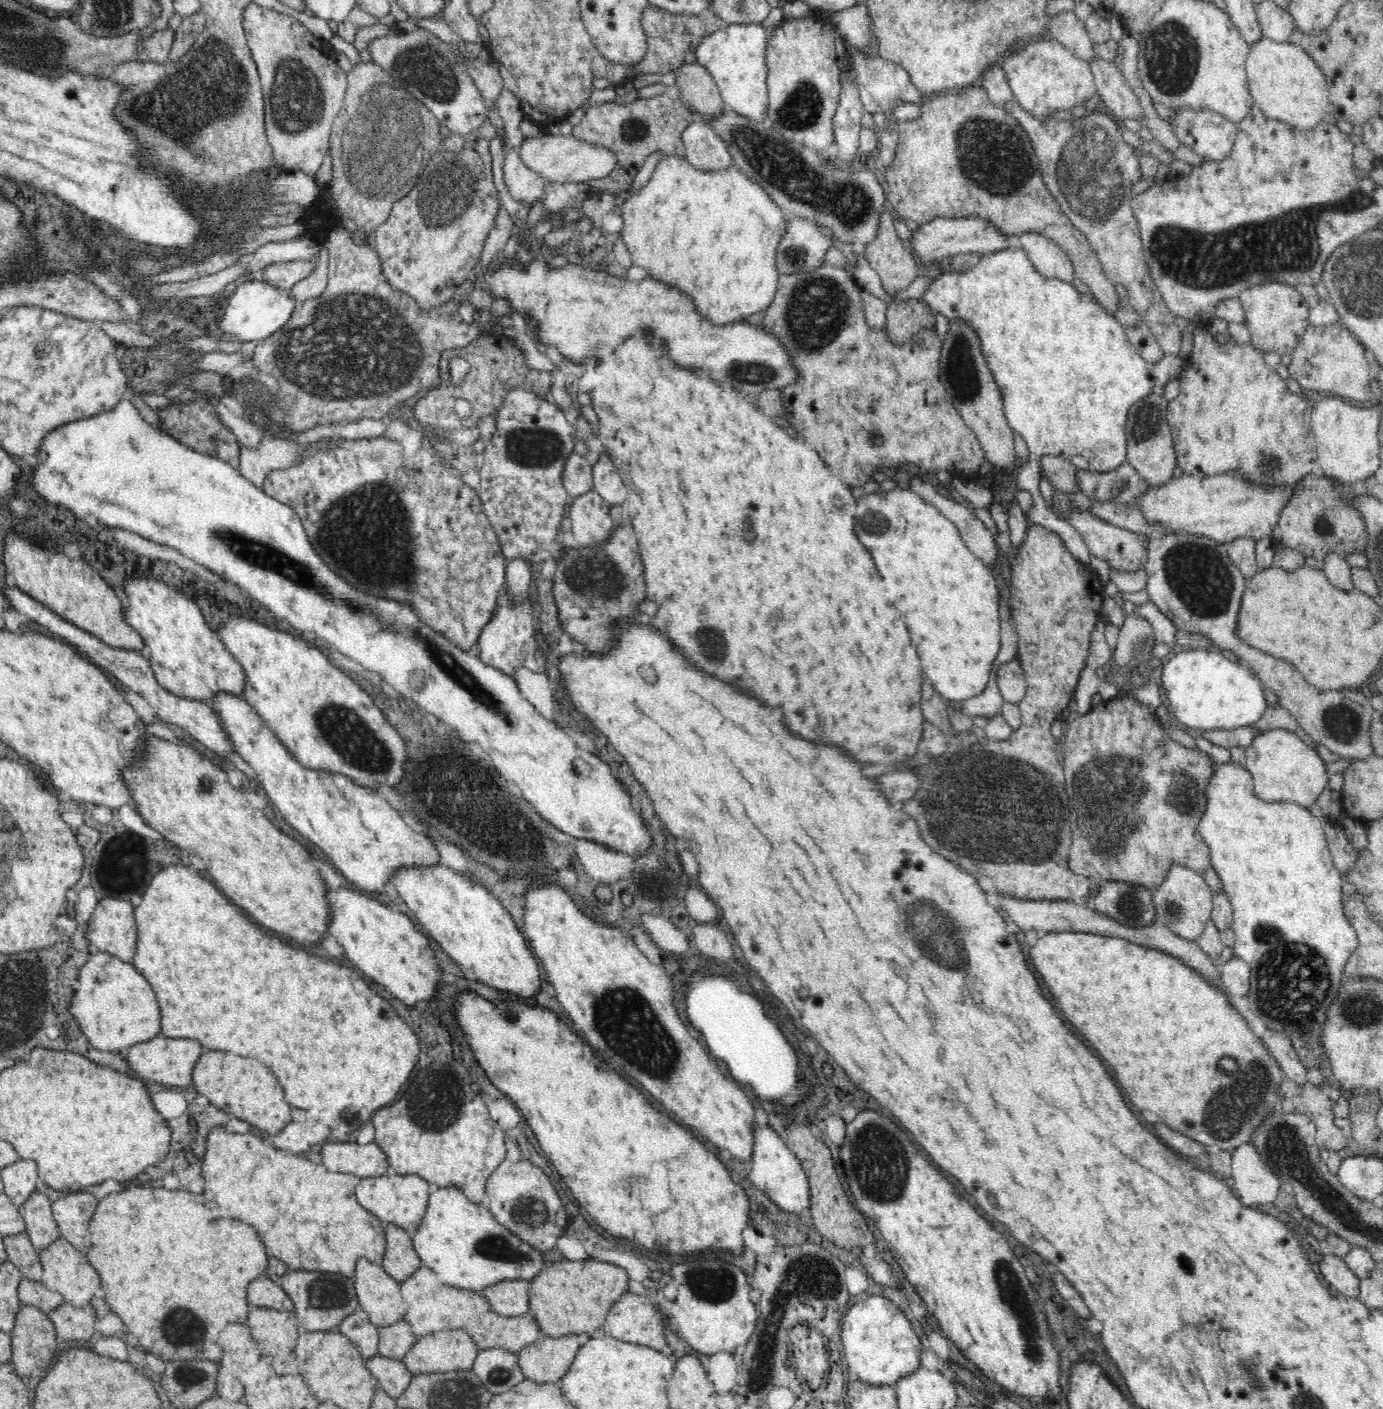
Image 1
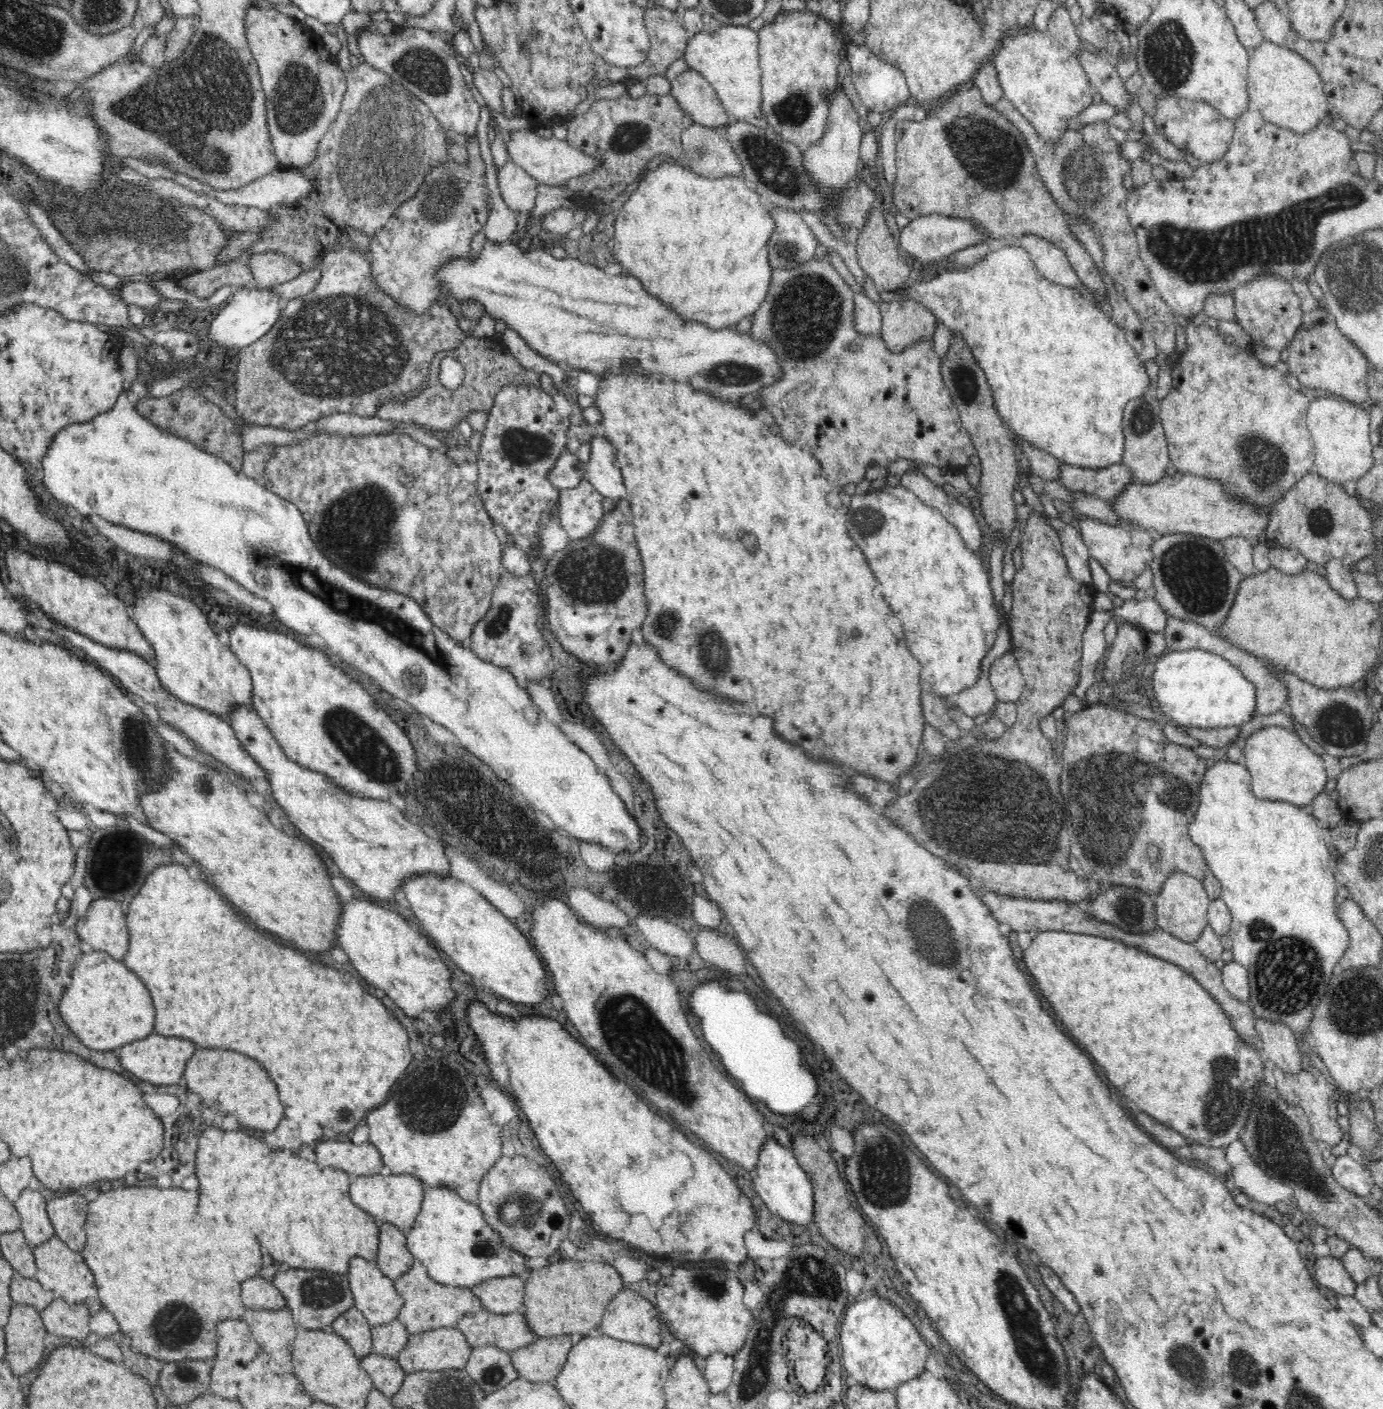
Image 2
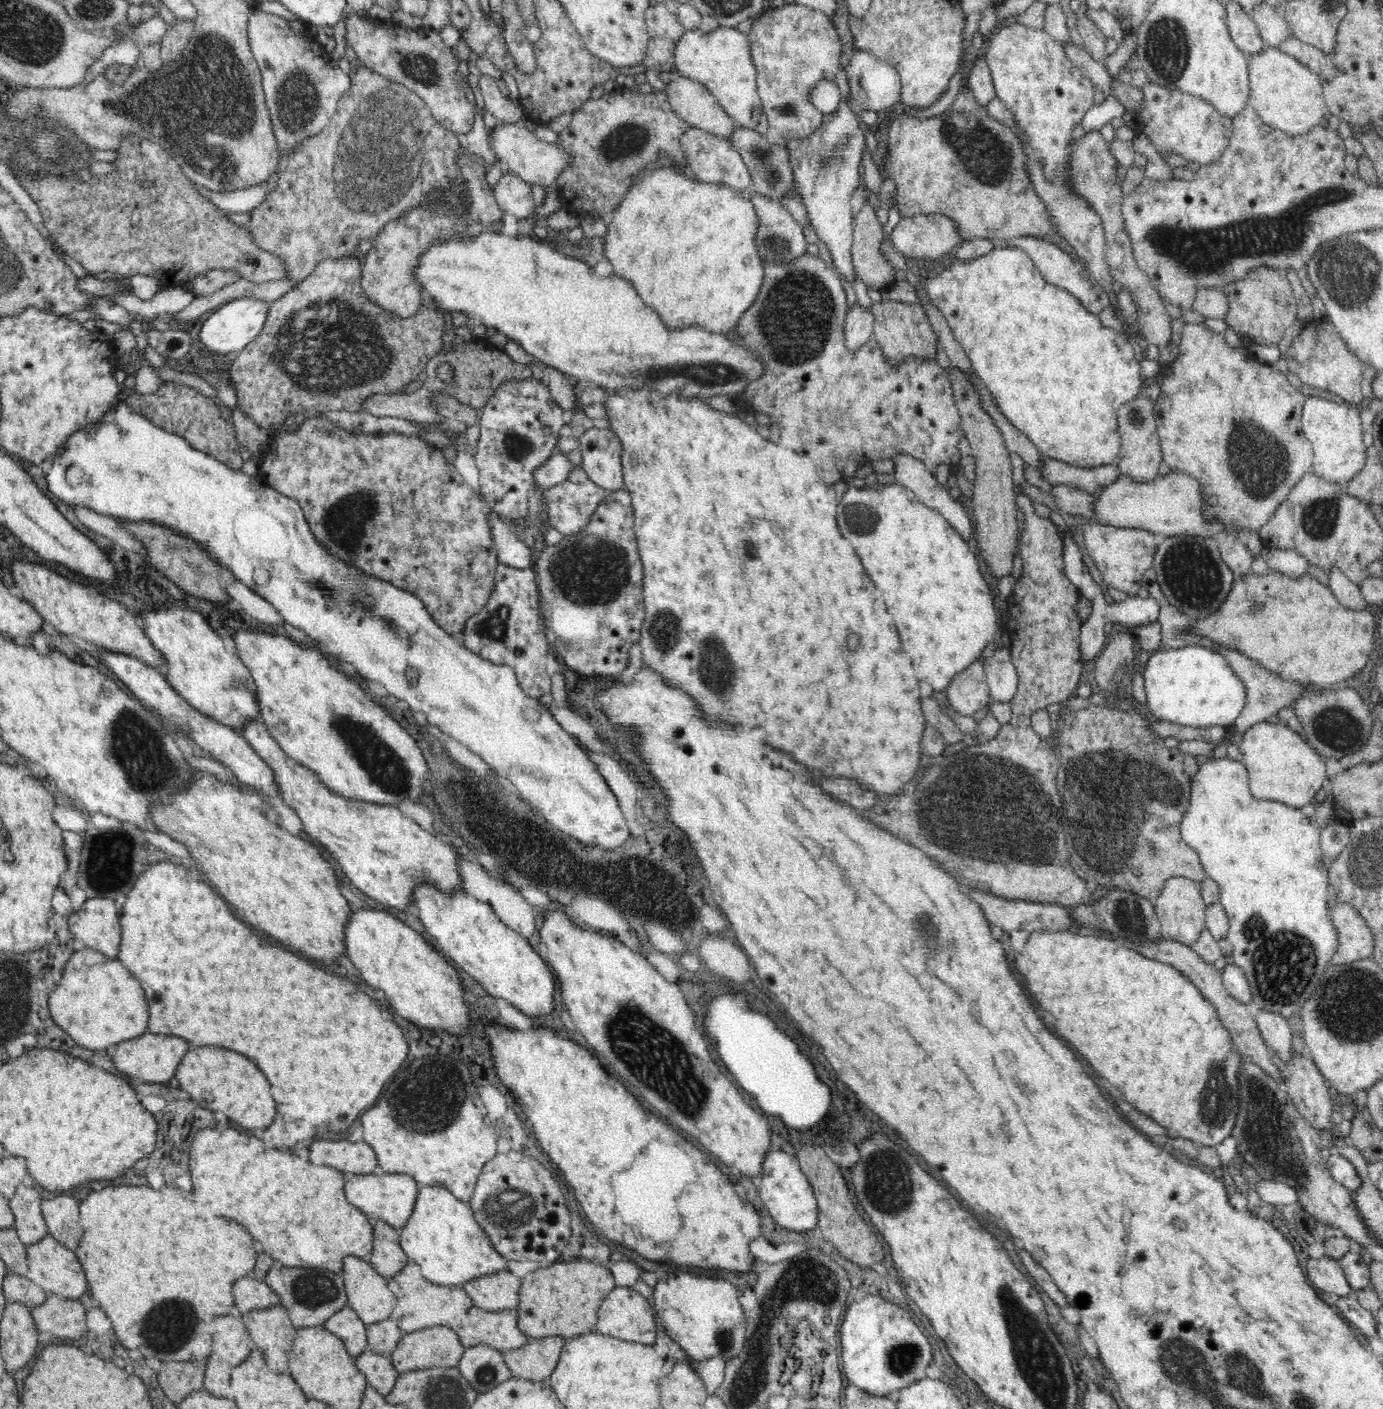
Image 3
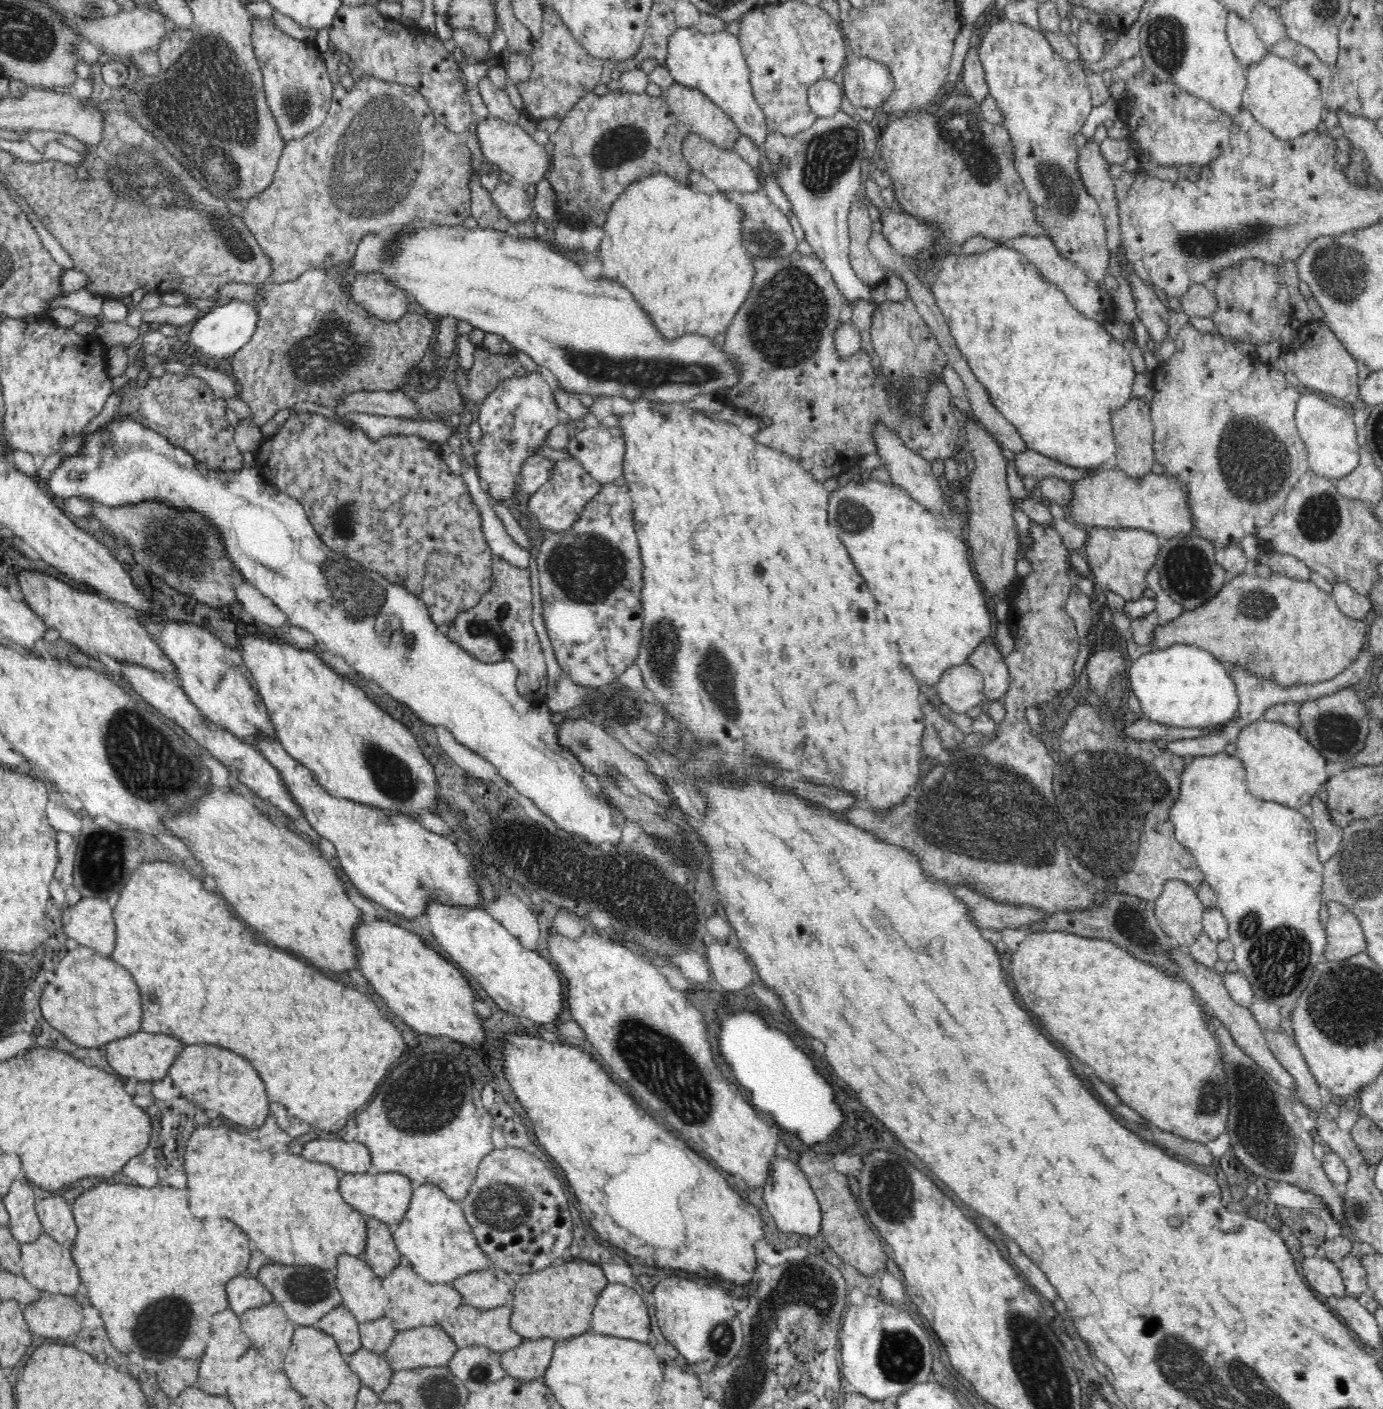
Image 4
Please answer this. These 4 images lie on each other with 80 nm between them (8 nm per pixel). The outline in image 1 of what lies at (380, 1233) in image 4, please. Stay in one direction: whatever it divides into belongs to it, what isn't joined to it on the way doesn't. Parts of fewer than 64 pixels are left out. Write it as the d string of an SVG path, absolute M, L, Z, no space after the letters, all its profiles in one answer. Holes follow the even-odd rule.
M388 1223L386 1231L386 1252L380 1264L386 1273L392 1275L399 1283L406 1280L410 1274L414 1274L422 1265L412 1245L412 1238L402 1228Z

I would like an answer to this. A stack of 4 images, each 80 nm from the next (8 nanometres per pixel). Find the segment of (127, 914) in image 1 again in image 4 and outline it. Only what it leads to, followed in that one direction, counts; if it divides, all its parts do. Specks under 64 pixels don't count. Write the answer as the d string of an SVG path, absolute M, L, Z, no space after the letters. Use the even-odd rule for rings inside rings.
M82 898L73 907L63 908L61 922L68 938L110 957L116 946L116 923L106 900Z

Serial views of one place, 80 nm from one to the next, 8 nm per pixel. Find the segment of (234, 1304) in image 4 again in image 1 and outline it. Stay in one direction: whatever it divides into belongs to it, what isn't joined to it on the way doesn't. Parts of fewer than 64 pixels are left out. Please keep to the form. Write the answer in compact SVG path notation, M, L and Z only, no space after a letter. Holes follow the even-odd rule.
M261 1276L250 1282L246 1288L246 1301L254 1307L294 1312L294 1301L290 1299L290 1295L280 1287L279 1283L266 1276Z

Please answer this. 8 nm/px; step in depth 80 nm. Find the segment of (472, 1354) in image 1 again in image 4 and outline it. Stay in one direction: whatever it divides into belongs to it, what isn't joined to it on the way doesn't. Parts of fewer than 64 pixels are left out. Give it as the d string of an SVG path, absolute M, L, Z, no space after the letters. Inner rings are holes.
M420 1326L413 1329L398 1328L384 1354L390 1368L398 1372L416 1367L447 1367L458 1349L442 1327Z

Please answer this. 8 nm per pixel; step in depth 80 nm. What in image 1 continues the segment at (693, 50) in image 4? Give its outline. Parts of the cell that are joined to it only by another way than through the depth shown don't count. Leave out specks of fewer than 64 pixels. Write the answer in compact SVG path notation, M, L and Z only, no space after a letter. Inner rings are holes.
M729 23L722 25L717 31L699 38L700 44L695 51L695 60L706 67L718 87L725 108L734 110L750 120L765 124L768 122L766 108L768 108L768 65L766 65L766 46L768 46L770 33L761 23Z

